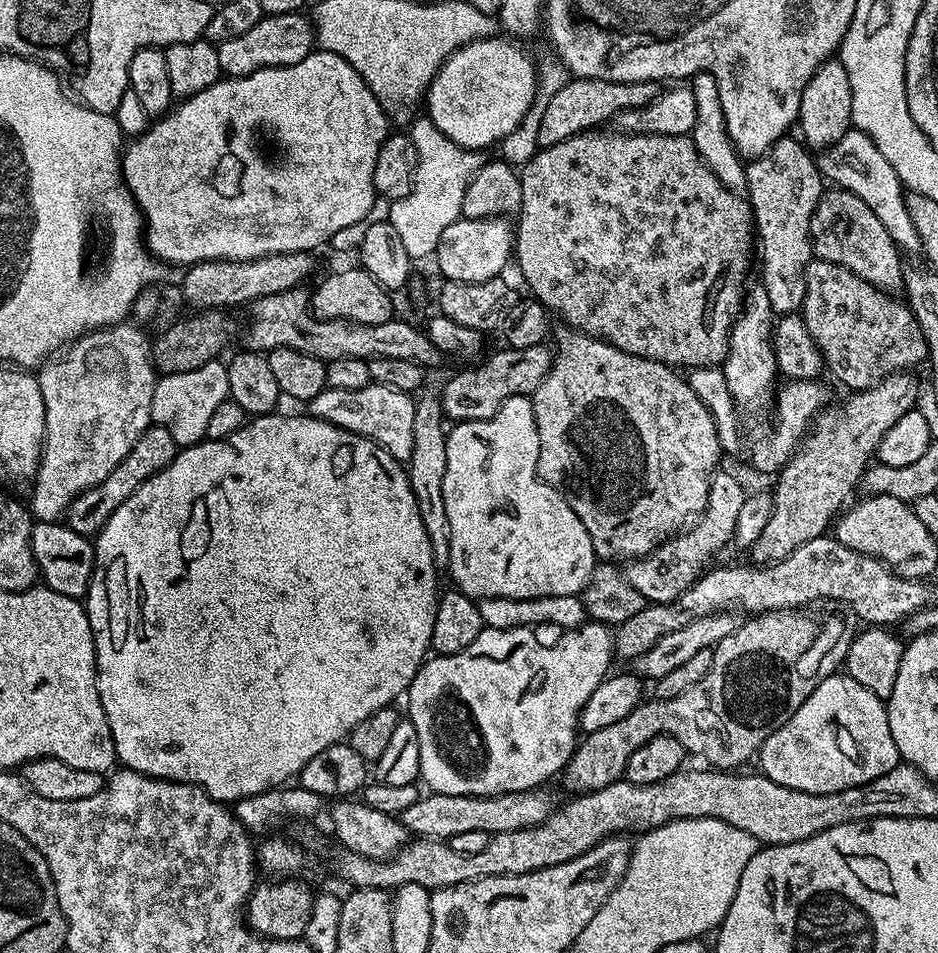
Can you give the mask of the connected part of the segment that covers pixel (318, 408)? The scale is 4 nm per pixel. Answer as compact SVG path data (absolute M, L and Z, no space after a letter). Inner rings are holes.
M370 382L362 386L362 390L338 390L337 388L324 388L322 394L314 394L314 398L306 401L307 415L330 422L342 430L350 430L354 434L364 436L368 440L373 440L376 444L381 444L390 455L398 461L407 462L414 450L414 410L416 401L409 393L402 390L394 390L390 386Z

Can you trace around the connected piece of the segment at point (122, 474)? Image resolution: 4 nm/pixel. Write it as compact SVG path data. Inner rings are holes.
M149 426L142 434L142 438L138 438L130 454L122 458L118 467L102 482L98 482L98 486L86 490L69 506L66 513L68 527L83 536L95 537L110 518L110 514L114 514L114 510L118 510L118 506L122 506L122 502L126 502L126 498L130 498L130 494L134 494L134 490L142 486L142 482L146 482L151 476L161 472L176 457L177 451L178 446L174 438L170 438L170 430L159 426Z

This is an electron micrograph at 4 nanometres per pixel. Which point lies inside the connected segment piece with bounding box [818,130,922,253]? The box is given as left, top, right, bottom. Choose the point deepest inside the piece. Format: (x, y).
(853, 163)

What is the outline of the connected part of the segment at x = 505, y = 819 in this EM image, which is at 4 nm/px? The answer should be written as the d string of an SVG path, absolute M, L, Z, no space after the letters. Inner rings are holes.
M541 786L525 792L507 792L497 796L459 796L429 791L428 796L421 795L410 806L406 806L406 810L400 812L398 819L413 837L445 842L454 838L454 834L463 834L469 830L495 834L533 828L543 824L554 812L552 796L548 790L547 787Z

